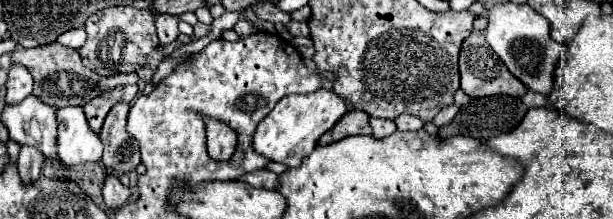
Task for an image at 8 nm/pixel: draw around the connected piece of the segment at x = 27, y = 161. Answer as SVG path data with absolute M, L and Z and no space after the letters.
M22 145L20 155L18 155L18 171L24 181L32 181L40 177L40 169L44 165L44 155L36 147Z

